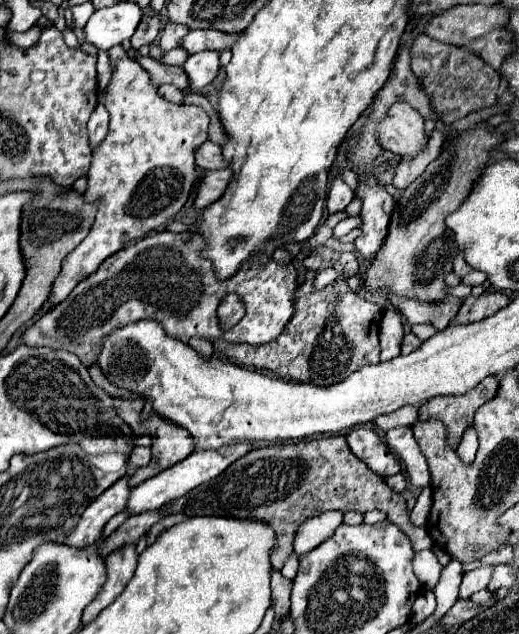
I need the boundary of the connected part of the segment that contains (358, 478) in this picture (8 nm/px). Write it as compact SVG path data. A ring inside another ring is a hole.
M329 436L309 442L295 444L269 444L265 448L257 448L235 460L223 474L215 480L201 484L193 492L161 506L151 516L141 513L127 518L105 542L101 542L101 556L109 556L113 550L125 546L129 540L137 542L155 522L163 516L183 512L187 516L225 516L225 518L241 518L241 520L259 520L271 524L277 536L277 544L271 552L271 566L281 570L287 556L293 552L293 536L295 530L309 518L319 516L327 510L383 510L387 518L407 532L413 550L419 552L423 548L433 548L433 540L425 532L425 528L413 528L409 522L409 512L405 508L405 500L399 492L391 490L381 476L371 472L353 452L347 448L345 436ZM267 462L279 464L279 468L267 468Z

